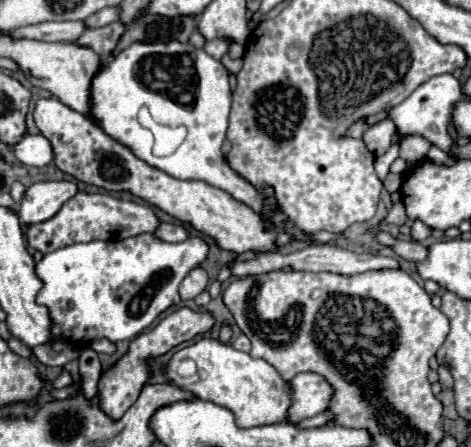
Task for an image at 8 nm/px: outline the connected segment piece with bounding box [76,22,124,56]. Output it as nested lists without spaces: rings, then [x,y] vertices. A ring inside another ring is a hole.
[[[112,22],[96,30],[84,30],[84,34],[76,40],[76,44],[92,48],[100,56],[108,56],[114,50],[116,42],[120,40],[120,34],[124,34],[124,24]]]

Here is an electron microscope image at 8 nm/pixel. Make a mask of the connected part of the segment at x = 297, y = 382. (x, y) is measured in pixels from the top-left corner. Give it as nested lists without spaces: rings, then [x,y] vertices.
[[[298,374],[290,380],[290,408],[286,422],[298,424],[304,418],[316,416],[326,410],[332,398],[332,386],[318,374]]]

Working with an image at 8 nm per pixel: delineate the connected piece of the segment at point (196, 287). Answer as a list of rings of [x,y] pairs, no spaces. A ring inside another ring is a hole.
[[[194,268],[180,284],[180,298],[182,300],[192,300],[196,298],[202,290],[206,290],[208,284],[208,274],[204,268]]]

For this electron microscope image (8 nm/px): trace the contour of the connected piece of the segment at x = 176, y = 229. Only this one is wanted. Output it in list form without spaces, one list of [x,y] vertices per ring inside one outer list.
[[[160,224],[160,230],[156,230],[156,236],[166,242],[182,242],[188,238],[188,230],[176,224]]]

